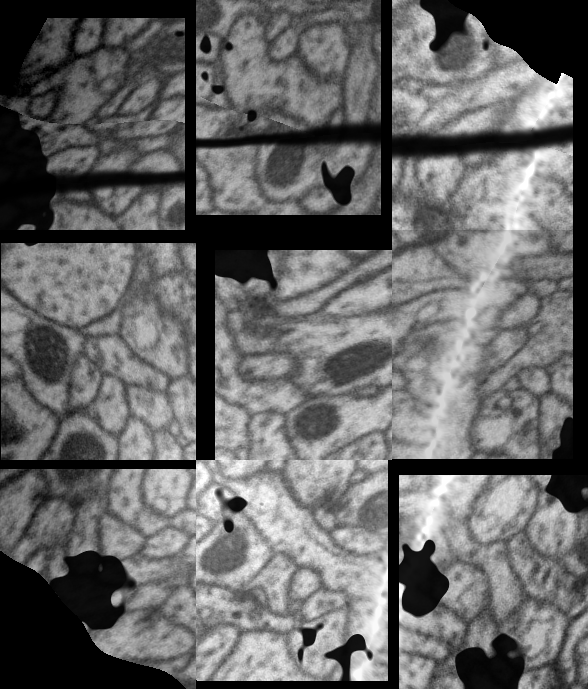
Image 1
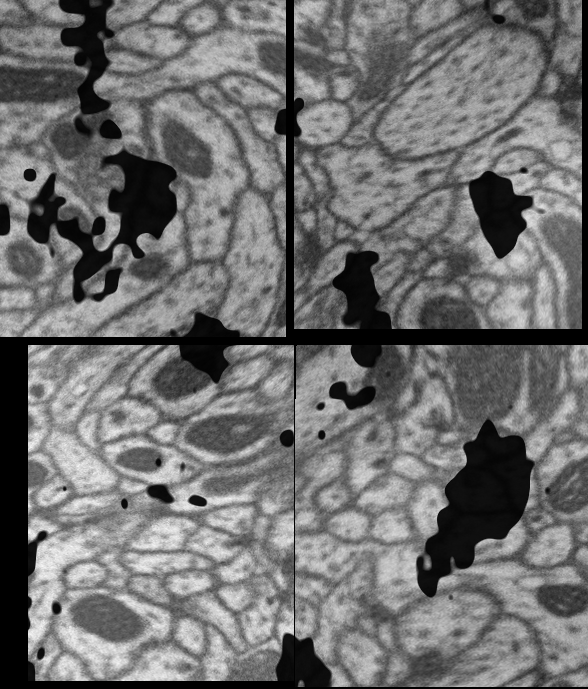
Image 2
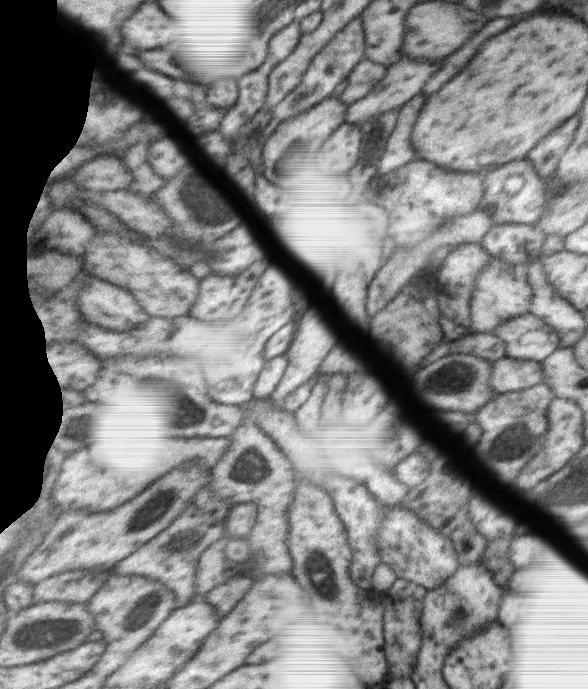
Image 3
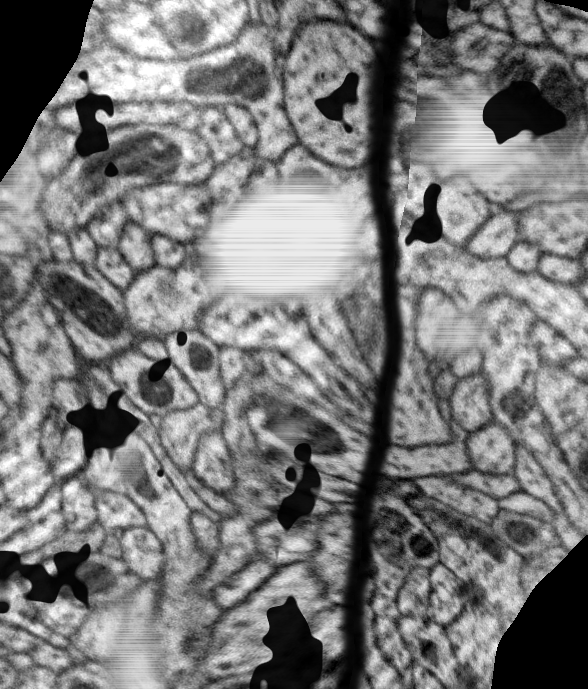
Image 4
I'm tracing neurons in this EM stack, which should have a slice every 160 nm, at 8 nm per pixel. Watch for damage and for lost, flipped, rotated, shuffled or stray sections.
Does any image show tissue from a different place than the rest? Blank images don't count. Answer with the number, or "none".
none

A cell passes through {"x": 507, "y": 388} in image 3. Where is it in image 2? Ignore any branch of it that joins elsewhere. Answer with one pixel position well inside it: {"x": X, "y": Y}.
{"x": 250, "y": 373}

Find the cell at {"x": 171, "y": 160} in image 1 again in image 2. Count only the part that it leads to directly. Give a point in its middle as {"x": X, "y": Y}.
{"x": 552, "y": 545}

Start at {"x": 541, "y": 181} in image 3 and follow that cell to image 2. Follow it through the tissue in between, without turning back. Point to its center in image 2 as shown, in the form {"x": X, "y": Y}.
{"x": 514, "y": 161}

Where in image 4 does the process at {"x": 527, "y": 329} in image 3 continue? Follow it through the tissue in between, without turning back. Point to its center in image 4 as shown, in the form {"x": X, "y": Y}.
{"x": 136, "y": 247}

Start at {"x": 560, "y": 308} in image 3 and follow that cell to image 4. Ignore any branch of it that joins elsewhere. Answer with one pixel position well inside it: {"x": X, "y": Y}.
{"x": 106, "y": 228}

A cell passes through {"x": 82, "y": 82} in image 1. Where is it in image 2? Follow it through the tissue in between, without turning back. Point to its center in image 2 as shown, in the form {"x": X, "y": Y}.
{"x": 580, "y": 360}

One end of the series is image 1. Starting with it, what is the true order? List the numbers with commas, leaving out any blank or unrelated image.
1, 4, 2, 3

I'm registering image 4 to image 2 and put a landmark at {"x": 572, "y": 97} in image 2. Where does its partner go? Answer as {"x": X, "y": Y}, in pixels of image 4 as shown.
{"x": 247, "y": 33}

